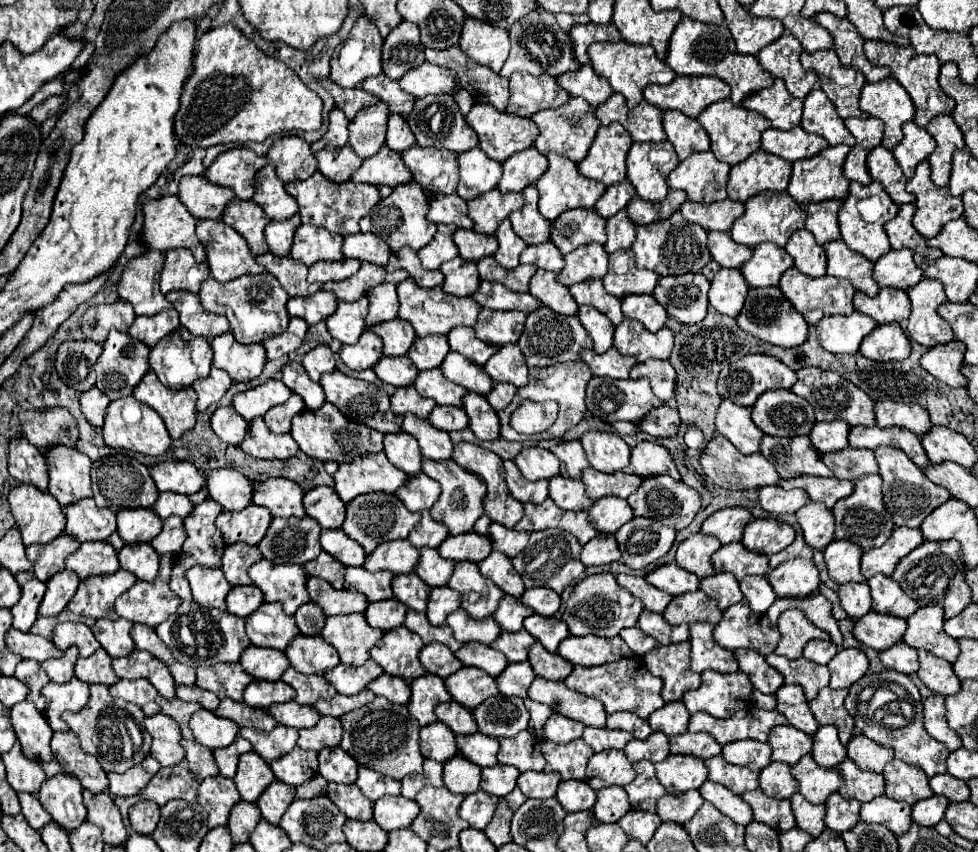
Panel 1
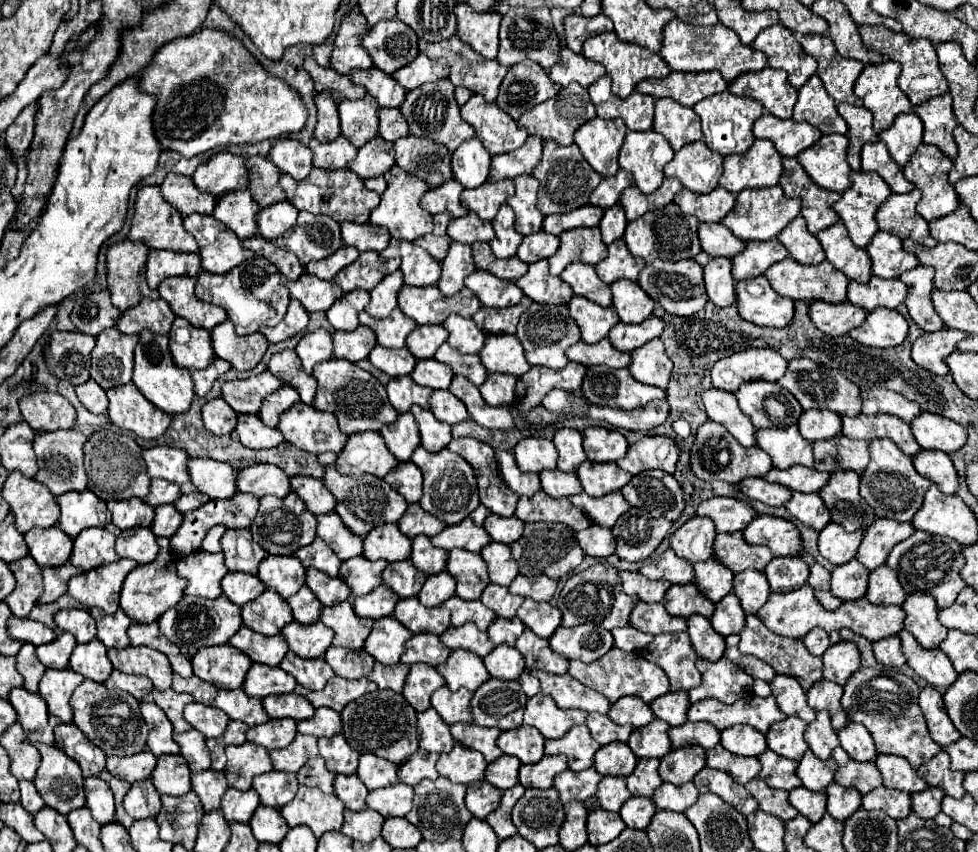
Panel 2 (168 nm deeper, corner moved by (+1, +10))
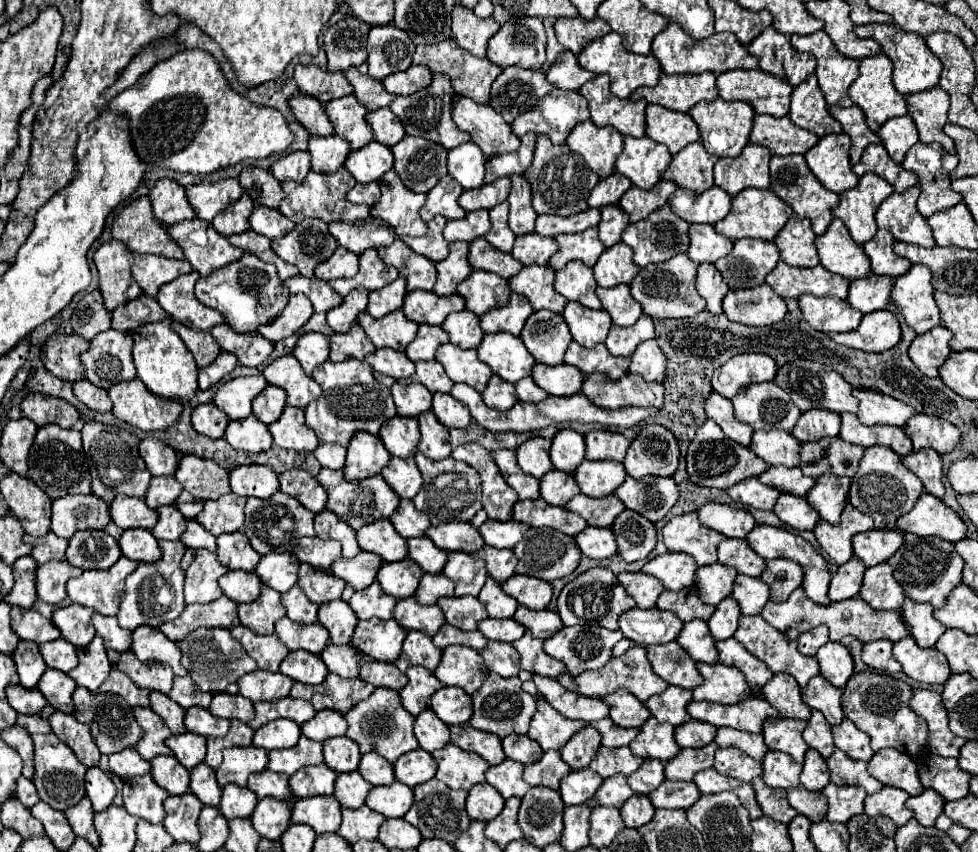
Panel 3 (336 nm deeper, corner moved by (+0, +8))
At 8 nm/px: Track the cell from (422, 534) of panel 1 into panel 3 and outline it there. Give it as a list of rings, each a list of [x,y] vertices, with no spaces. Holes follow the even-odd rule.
[[[400,500],[398,510],[392,514],[390,522],[394,524],[396,532],[404,538],[414,538],[414,536],[426,536],[430,528],[430,520],[424,512],[416,510],[412,500]]]

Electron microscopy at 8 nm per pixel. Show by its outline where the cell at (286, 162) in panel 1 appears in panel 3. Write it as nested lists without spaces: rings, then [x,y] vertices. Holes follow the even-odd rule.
[[[290,152],[286,156],[280,156],[272,164],[272,174],[282,180],[304,180],[304,176],[310,172],[310,154],[308,152]]]

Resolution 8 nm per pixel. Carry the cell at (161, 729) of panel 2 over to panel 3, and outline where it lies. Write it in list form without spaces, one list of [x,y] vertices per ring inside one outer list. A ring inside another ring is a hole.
[[[134,708],[134,716],[144,728],[144,738],[136,746],[138,754],[144,760],[152,760],[154,756],[160,756],[160,754],[172,756],[172,750],[164,744],[164,740],[172,734],[166,722],[152,708]]]

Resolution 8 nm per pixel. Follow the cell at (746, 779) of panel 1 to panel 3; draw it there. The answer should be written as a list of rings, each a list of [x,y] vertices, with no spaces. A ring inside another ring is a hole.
[[[718,748],[714,758],[714,768],[730,778],[750,782],[762,774],[762,764],[740,752],[738,748]]]

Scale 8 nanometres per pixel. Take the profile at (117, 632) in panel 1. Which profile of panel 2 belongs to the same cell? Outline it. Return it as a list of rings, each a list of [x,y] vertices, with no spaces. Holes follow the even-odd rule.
[[[91,608],[91,616],[97,622],[97,638],[105,644],[105,648],[127,648],[129,636],[127,628],[131,618],[119,608],[115,614],[105,614],[99,608]]]

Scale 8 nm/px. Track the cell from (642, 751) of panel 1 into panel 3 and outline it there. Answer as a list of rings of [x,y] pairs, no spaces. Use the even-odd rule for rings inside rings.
[[[654,716],[640,728],[638,736],[630,742],[632,754],[640,758],[656,758],[656,760],[670,760],[678,754],[678,744],[674,740],[674,726],[660,724]]]

